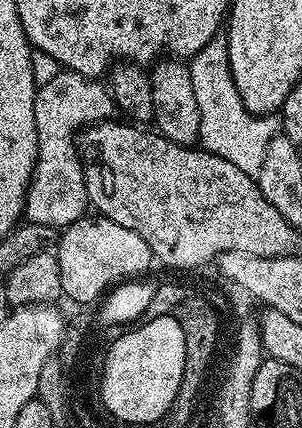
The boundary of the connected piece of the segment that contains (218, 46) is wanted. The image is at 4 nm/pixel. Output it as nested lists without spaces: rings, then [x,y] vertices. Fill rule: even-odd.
[[[216,35],[209,39],[199,51],[190,57],[189,64],[193,79],[193,95],[199,97],[197,99],[198,144],[221,159],[229,159],[229,163],[245,171],[245,175],[258,178],[261,171],[261,159],[265,159],[265,147],[277,135],[277,125],[270,116],[258,117],[250,113],[243,100],[238,97],[239,92],[229,67],[226,36]]]

